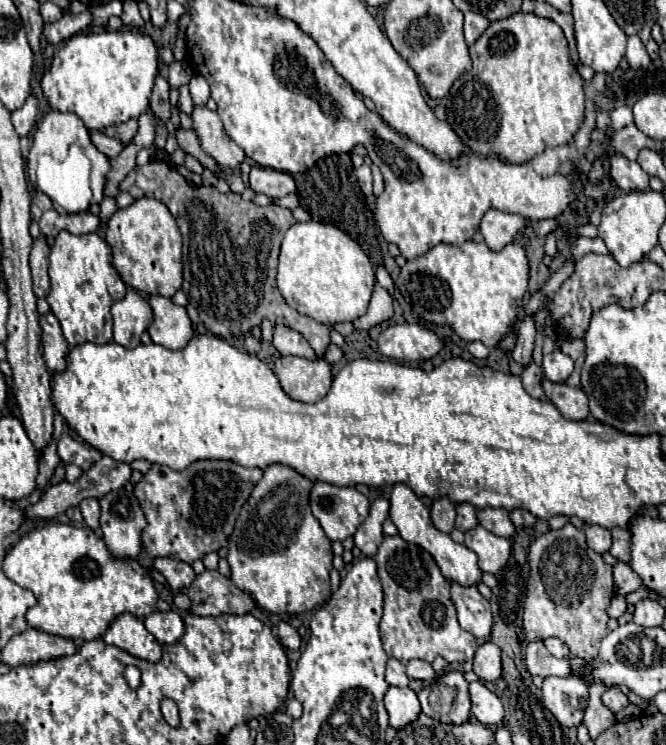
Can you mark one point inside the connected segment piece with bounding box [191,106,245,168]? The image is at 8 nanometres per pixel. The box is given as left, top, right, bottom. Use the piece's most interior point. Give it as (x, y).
(214, 140)

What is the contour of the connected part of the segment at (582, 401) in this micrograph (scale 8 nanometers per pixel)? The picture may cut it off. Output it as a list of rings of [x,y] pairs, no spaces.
[[[547,378],[541,380],[541,386],[543,386],[549,402],[553,402],[557,406],[557,410],[567,420],[587,420],[589,418],[587,396],[581,388],[573,388],[573,386],[567,386],[567,384],[557,384],[557,382],[551,382]]]

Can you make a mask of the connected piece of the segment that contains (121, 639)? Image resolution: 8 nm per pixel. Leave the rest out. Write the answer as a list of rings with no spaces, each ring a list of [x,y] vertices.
[[[121,614],[105,632],[103,640],[111,646],[117,646],[129,652],[135,658],[157,662],[161,660],[161,644],[155,640],[153,634],[147,632],[143,620],[133,614]]]

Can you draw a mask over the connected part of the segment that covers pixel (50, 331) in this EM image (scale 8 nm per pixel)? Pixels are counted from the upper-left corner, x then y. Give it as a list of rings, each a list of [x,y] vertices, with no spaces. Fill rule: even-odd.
[[[49,312],[41,316],[41,328],[43,328],[43,358],[51,374],[63,372],[67,368],[67,354],[69,344],[61,332],[59,320]]]

